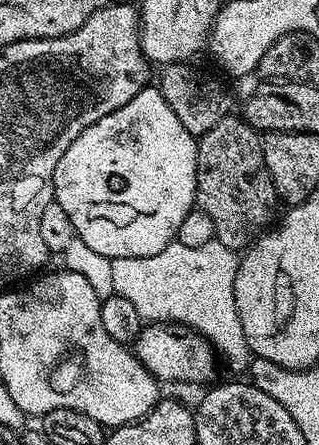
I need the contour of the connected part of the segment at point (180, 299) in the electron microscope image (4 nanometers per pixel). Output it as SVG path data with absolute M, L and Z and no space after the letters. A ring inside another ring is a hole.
M179 241L170 242L157 256L140 258L113 258L113 288L116 294L125 296L133 308L143 317L144 323L174 322L191 327L203 335L212 347L227 361L231 370L248 369L253 355L247 347L245 328L241 328L241 316L237 316L237 300L233 296L233 284L237 280L240 255L225 248L225 244L213 241L201 248L185 248Z

